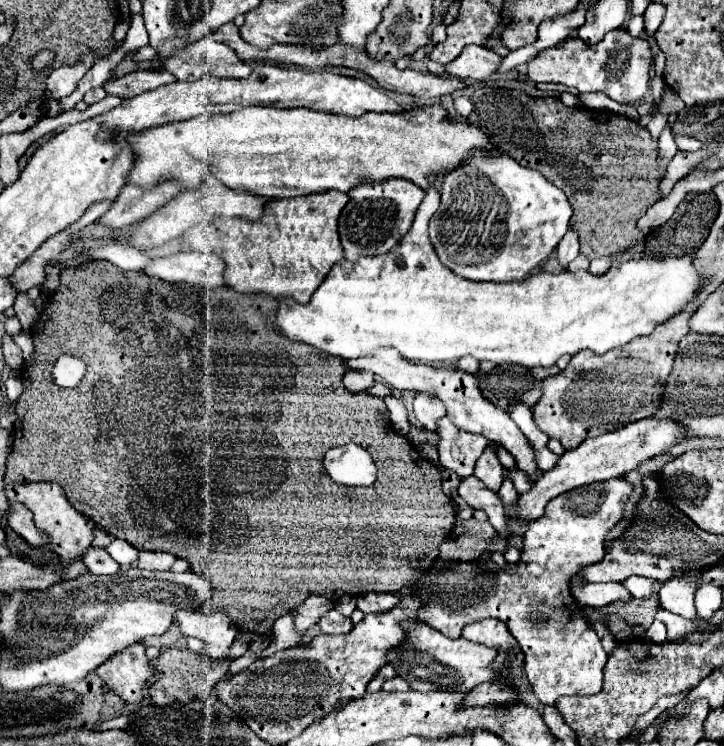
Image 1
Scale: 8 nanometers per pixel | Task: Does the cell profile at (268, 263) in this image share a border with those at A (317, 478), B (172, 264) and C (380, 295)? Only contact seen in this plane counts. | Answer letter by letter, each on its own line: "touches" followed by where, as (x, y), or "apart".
A: touches (251, 292)
B: touches (223, 263)
C: touches (315, 288)

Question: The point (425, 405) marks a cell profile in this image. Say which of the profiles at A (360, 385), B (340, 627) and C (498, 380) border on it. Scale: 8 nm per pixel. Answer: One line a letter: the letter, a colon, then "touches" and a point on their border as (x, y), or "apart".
A: apart
B: apart
C: apart

